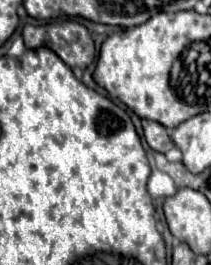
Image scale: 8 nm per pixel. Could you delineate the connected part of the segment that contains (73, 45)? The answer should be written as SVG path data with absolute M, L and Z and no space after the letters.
M66 20L46 26L24 26L22 30L26 48L46 46L56 52L70 68L86 68L92 64L96 48L88 28L80 22Z

